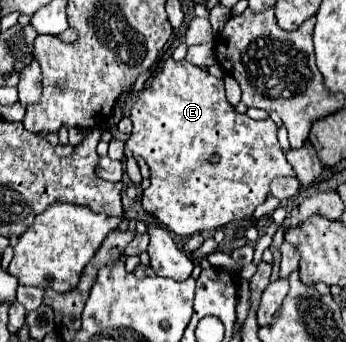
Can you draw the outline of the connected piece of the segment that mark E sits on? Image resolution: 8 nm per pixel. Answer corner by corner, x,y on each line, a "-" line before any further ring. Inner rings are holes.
169,57
163,63
161,71
133,103
131,121
133,133
125,145
135,155
141,155
151,169
151,185
143,191
141,199
143,209
145,213
153,213
159,223
179,237
191,237
201,231
219,229
233,219
251,217
255,207
265,203
269,183
275,177
295,175
277,141
277,125
273,119
255,121
247,115
237,115
225,99
223,79
211,77
205,69
199,69
185,59
175,61
-
211,155
217,155
219,161
211,163

